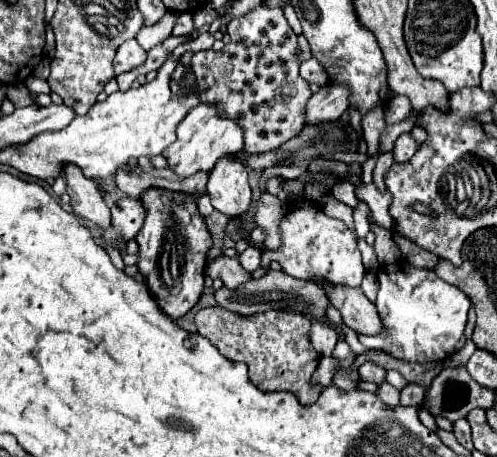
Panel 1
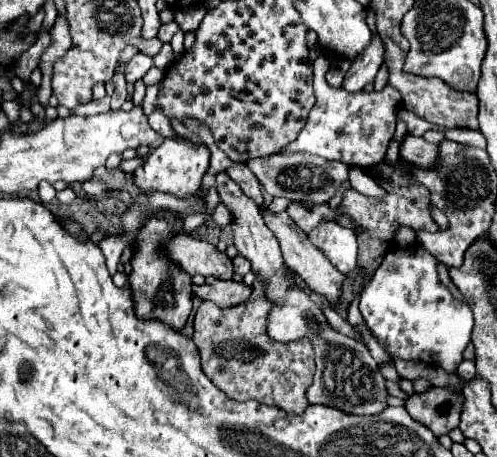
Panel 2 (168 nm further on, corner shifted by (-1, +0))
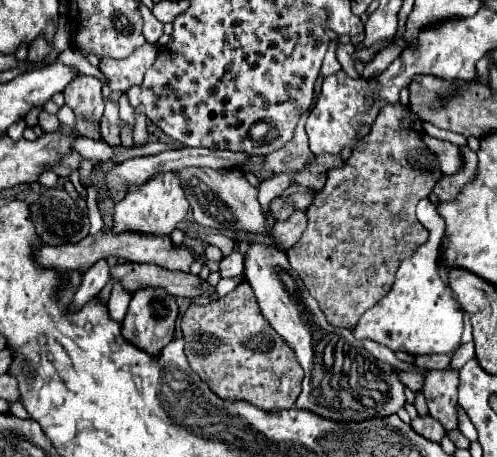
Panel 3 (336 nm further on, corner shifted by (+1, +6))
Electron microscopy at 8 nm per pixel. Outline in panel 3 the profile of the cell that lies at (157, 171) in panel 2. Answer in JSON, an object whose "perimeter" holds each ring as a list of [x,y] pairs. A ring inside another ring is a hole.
{"perimeter":[[[166,172],[162,176],[154,176],[152,180],[148,180],[144,186],[140,188],[130,188],[128,196],[124,200],[120,200],[114,206],[114,214],[112,214],[112,232],[140,232],[140,234],[152,234],[152,236],[164,236],[170,234],[176,224],[188,214],[190,204],[184,198],[180,180],[174,172]]]}

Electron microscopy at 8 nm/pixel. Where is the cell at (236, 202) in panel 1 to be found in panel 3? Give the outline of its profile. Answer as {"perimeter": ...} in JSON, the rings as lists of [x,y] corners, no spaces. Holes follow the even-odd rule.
{"perimeter":[[[250,242],[248,248],[248,258],[246,258],[246,282],[252,286],[256,300],[260,304],[262,316],[268,320],[268,324],[286,340],[286,344],[294,350],[294,356],[298,364],[304,370],[304,382],[302,382],[302,392],[296,400],[296,408],[314,412],[322,418],[336,420],[336,422],[362,422],[362,420],[372,420],[378,416],[390,416],[396,414],[404,404],[404,384],[398,378],[398,370],[390,364],[384,364],[376,360],[360,340],[352,336],[352,330],[348,328],[334,328],[326,322],[322,310],[318,308],[318,302],[308,294],[304,288],[300,276],[290,268],[288,258],[284,252],[276,250],[270,244],[258,244]]]}

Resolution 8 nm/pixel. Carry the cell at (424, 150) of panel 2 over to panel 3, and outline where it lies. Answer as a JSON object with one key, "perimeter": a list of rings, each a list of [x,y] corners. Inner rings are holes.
{"perimeter":[[[424,136],[424,142],[430,148],[430,152],[436,154],[444,174],[460,172],[460,168],[462,168],[462,152],[460,152],[458,146],[450,144],[450,142],[444,142],[444,140],[438,140],[438,138],[432,138],[432,136]]]}

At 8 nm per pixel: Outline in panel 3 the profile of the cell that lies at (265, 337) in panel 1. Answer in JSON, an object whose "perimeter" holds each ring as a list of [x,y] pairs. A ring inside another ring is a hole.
{"perimeter":[[[250,284],[236,286],[230,294],[208,306],[190,306],[182,318],[182,334],[184,334],[184,352],[190,368],[222,400],[244,400],[262,410],[278,410],[294,406],[304,376],[302,368],[296,362],[294,352],[288,348],[288,344],[284,344],[284,340],[270,328],[270,324],[262,320]]]}

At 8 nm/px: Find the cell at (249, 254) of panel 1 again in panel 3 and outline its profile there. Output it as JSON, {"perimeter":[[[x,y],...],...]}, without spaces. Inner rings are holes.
{"perimeter":[[[234,250],[232,254],[228,254],[220,260],[220,270],[218,272],[220,272],[222,278],[236,278],[236,276],[242,274],[242,264],[244,264],[242,254],[238,250]]]}

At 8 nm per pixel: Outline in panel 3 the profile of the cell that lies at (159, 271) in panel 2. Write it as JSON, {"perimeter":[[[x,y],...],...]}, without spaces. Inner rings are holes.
{"perimeter":[[[144,288],[142,292],[136,292],[132,296],[128,314],[122,320],[122,336],[130,340],[130,344],[134,344],[136,348],[142,348],[142,352],[150,356],[158,356],[162,348],[174,338],[176,316],[178,316],[178,306],[174,296],[170,296],[162,288]]]}

